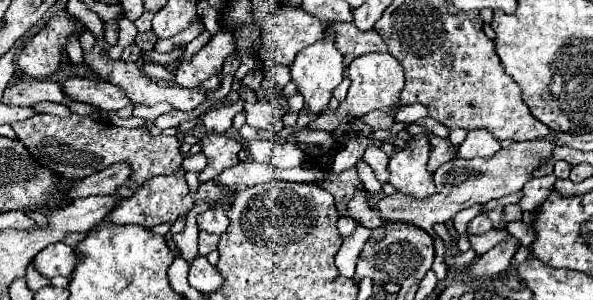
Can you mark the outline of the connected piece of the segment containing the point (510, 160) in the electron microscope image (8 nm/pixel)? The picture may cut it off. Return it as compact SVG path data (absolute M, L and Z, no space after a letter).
M552 135L546 139L534 139L534 141L524 141L524 143L512 143L508 149L500 149L494 157L488 159L462 159L456 157L448 163L444 163L436 173L434 173L434 183L436 183L436 193L426 197L426 199L414 199L406 197L402 193L392 193L392 195L382 195L378 201L378 213L386 221L402 221L402 223L412 223L424 231L428 231L434 239L435 258L431 269L436 273L438 284L443 281L448 269L444 264L445 246L443 240L435 233L436 223L446 223L452 219L460 209L466 209L476 203L486 203L510 193L516 193L524 187L524 183L532 177L532 171L540 165L540 161L546 161L552 155L552 149L556 147L552 143Z

